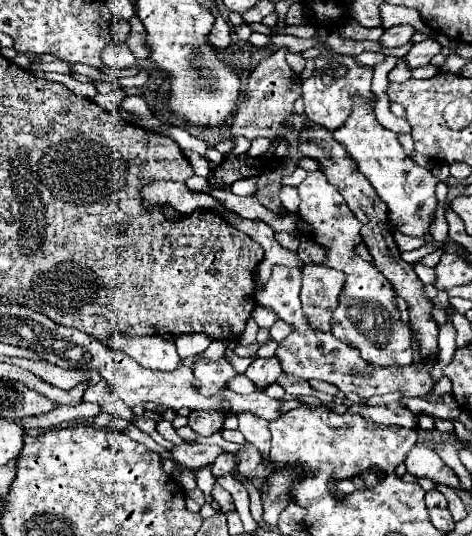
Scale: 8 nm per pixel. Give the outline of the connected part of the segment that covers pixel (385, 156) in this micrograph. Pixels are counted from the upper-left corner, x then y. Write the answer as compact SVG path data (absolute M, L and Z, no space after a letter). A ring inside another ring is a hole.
M354 100L354 112L350 118L332 132L334 140L346 148L358 170L374 186L376 194L388 204L388 226L394 232L402 232L414 238L426 238L438 206L437 180L428 166L418 166L410 160L396 140L392 130L386 130L374 116L374 108L368 100Z

